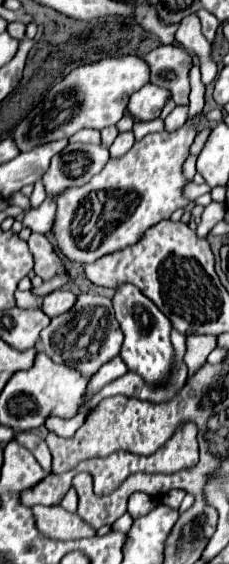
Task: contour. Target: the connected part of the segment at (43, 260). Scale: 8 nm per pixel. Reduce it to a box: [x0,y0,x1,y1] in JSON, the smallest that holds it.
[27,233,65,281]

